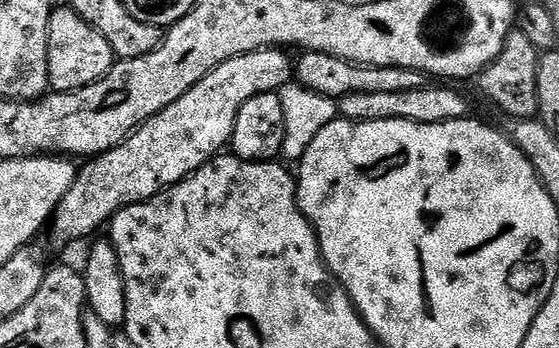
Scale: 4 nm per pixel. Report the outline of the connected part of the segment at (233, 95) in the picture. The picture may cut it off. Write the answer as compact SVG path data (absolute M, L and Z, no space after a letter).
M282 48L257 49L223 61L201 79L177 103L169 103L157 115L140 125L120 145L92 157L78 170L73 187L61 199L49 222L51 241L71 245L82 237L90 238L125 207L156 197L163 189L200 169L231 140L235 115L240 106L261 93L274 93L293 77L293 61Z

